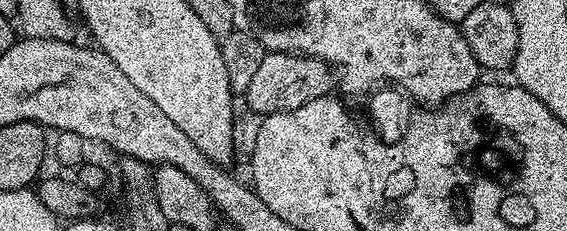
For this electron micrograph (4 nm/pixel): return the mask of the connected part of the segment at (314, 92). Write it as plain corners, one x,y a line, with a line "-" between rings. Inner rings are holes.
267,51
264,62
256,69
244,100
257,114
296,110
304,102
331,95
336,88
336,72
331,65
317,56
299,56
297,52

